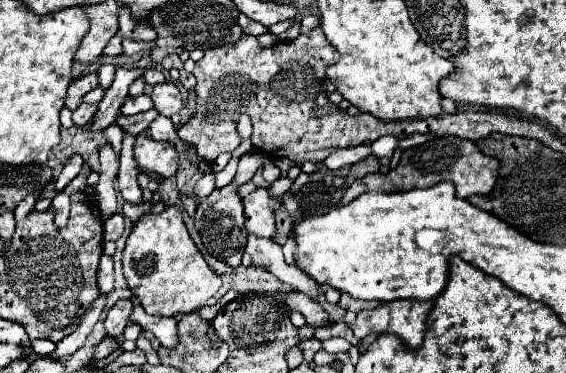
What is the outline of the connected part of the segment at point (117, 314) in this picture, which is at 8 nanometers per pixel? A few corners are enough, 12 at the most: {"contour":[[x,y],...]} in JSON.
{"contour":[[119,300],[105,318],[105,330],[111,338],[123,334],[131,300]]}

